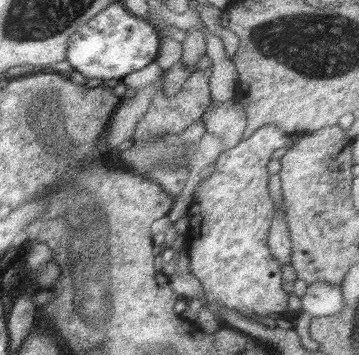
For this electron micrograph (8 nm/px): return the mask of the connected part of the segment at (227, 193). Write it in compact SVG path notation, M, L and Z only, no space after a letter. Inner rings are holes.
M261 126L251 134L251 138L241 140L239 146L225 150L215 160L213 174L195 188L191 206L187 210L187 218L191 218L185 244L189 248L189 260L191 260L191 274L201 284L203 292L207 294L207 300L211 302L209 308L213 310L213 300L221 306L227 306L231 310L239 310L245 318L249 316L267 316L271 312L283 312L287 310L289 294L283 292L283 280L281 280L281 266L271 256L271 250L267 246L269 240L269 228L273 220L273 198L267 194L267 168L265 164L271 160L269 152L283 148L287 144L287 132L283 132L277 126Z

